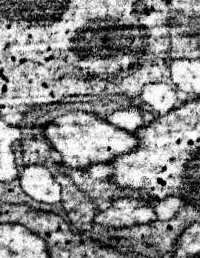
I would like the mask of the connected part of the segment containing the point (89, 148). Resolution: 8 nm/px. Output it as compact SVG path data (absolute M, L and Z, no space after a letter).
M69 111L57 117L53 123L49 123L43 129L43 133L49 139L49 143L55 147L55 151L63 157L63 165L73 169L87 169L89 165L95 165L95 163L109 163L123 153L131 153L131 149L135 149L139 143L133 133L123 131L107 123L105 119L99 119L83 111Z

